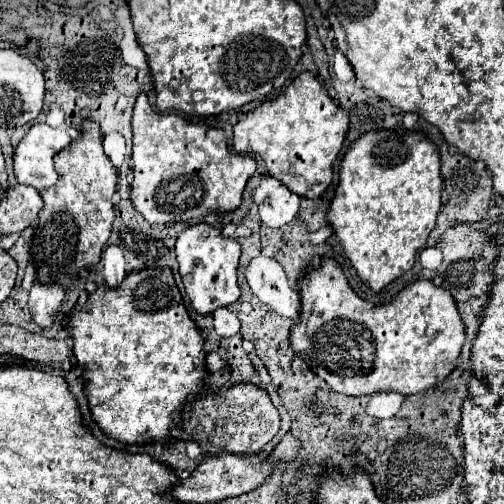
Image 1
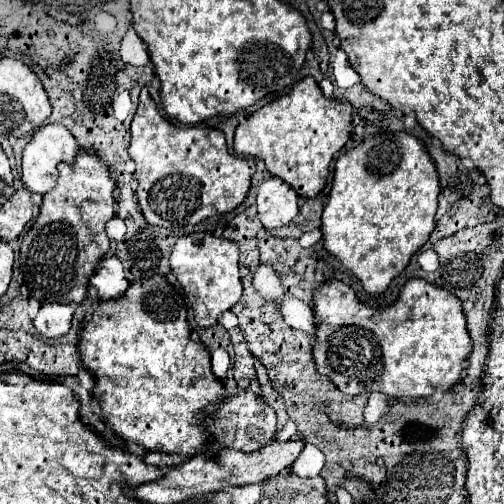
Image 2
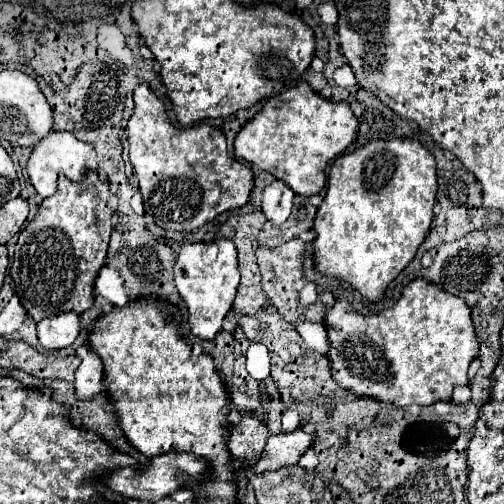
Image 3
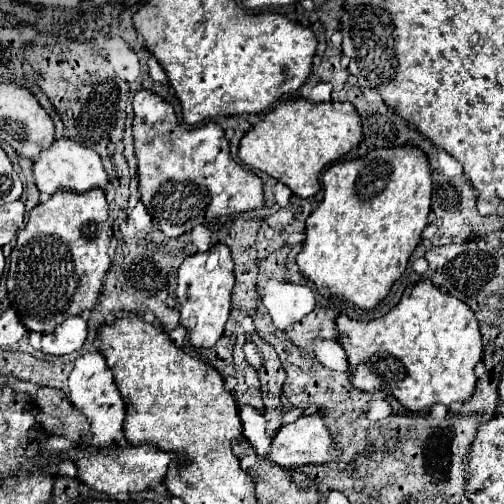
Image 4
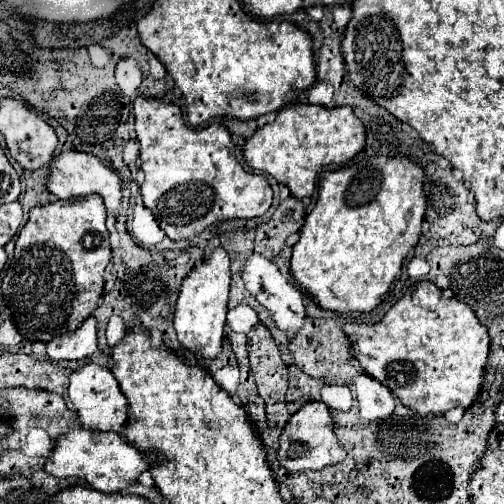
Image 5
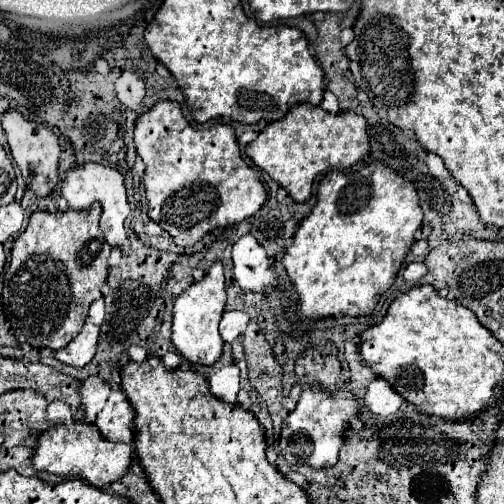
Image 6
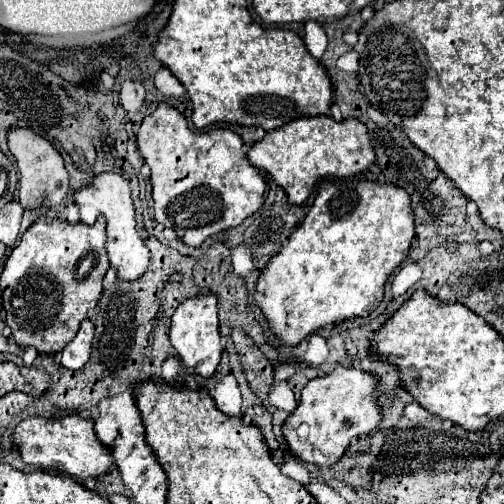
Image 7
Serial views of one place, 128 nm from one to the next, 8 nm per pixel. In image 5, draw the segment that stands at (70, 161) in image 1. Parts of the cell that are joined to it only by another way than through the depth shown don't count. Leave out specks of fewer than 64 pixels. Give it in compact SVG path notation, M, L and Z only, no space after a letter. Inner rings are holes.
M96 194L86 196L84 200L56 200L30 210L30 218L16 238L14 258L2 280L4 302L12 310L12 320L26 340L50 342L54 336L76 330L98 308L98 300L104 292L102 274L112 258L104 222L106 208Z

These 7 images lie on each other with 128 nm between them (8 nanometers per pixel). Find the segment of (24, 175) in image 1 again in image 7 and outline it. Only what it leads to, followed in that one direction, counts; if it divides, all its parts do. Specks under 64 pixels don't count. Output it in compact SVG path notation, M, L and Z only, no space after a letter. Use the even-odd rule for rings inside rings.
M102 172L92 178L88 186L74 192L74 204L80 210L80 218L84 224L94 224L98 214L104 214L106 218L106 250L110 256L110 266L116 268L118 278L122 280L138 280L146 268L150 250L144 246L142 238L136 232L136 220L134 220L134 206L130 198L130 186L118 172Z

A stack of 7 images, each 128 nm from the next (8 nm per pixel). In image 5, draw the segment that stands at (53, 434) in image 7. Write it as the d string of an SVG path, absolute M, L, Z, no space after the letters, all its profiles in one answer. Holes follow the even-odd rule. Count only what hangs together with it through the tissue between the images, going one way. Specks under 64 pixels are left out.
M72 430L68 436L60 436L52 456L46 460L44 470L56 478L82 478L94 490L114 494L126 490L138 480L144 470L164 462L160 452L144 452L134 444L126 442L114 432L92 432L92 430Z

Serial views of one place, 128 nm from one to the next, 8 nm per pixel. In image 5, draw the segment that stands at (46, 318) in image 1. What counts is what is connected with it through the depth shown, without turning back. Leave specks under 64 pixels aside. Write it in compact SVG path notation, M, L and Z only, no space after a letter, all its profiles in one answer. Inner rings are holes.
M88 316L84 324L80 324L80 328L76 328L74 332L56 336L56 340L50 340L46 344L46 354L52 360L84 360L92 356L96 350L98 344L94 316Z

